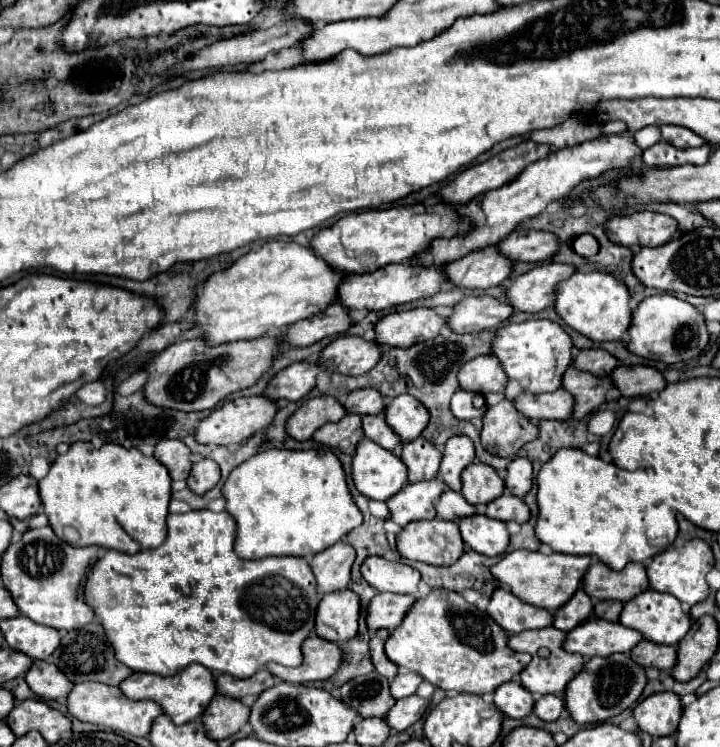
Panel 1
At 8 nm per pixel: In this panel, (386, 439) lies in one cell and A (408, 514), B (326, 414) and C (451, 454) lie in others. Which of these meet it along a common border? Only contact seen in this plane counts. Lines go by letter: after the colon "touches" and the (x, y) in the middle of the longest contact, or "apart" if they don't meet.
A: apart
B: apart
C: apart

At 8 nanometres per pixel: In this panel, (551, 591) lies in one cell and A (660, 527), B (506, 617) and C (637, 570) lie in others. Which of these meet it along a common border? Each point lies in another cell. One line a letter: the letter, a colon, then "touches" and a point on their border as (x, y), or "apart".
A: touches (572, 553)
B: touches (525, 602)
C: touches (583, 574)

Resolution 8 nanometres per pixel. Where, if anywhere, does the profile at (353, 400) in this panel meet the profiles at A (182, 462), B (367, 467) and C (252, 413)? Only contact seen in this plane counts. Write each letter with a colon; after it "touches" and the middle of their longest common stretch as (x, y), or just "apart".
A: apart
B: apart
C: apart

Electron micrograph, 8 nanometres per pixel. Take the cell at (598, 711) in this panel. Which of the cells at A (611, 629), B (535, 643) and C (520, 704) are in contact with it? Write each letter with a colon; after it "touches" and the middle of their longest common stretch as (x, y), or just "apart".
A: touches (608, 655)
B: touches (573, 676)
C: apart

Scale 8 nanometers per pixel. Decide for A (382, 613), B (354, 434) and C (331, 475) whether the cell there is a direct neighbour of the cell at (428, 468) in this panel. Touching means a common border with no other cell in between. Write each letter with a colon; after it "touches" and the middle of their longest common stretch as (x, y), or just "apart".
A: apart
B: apart
C: apart

